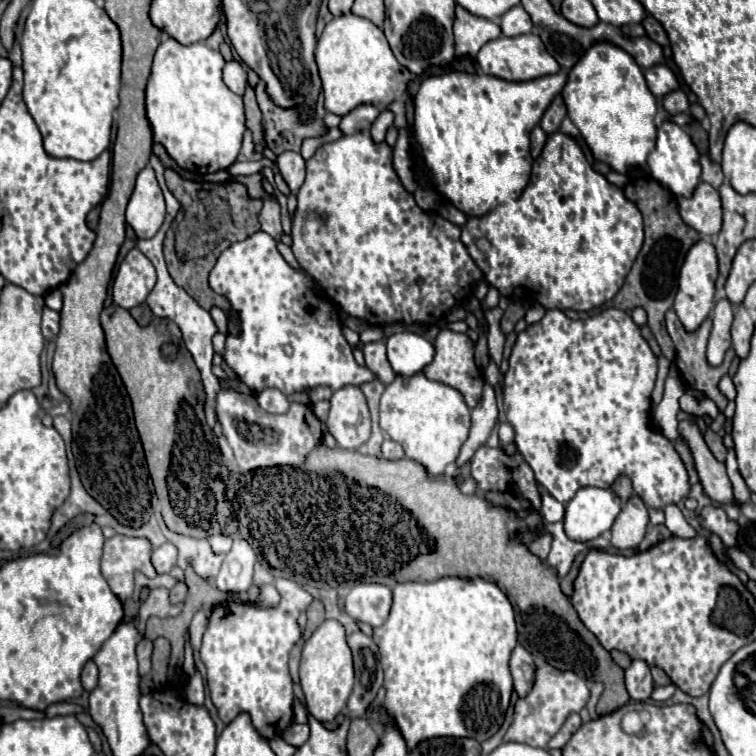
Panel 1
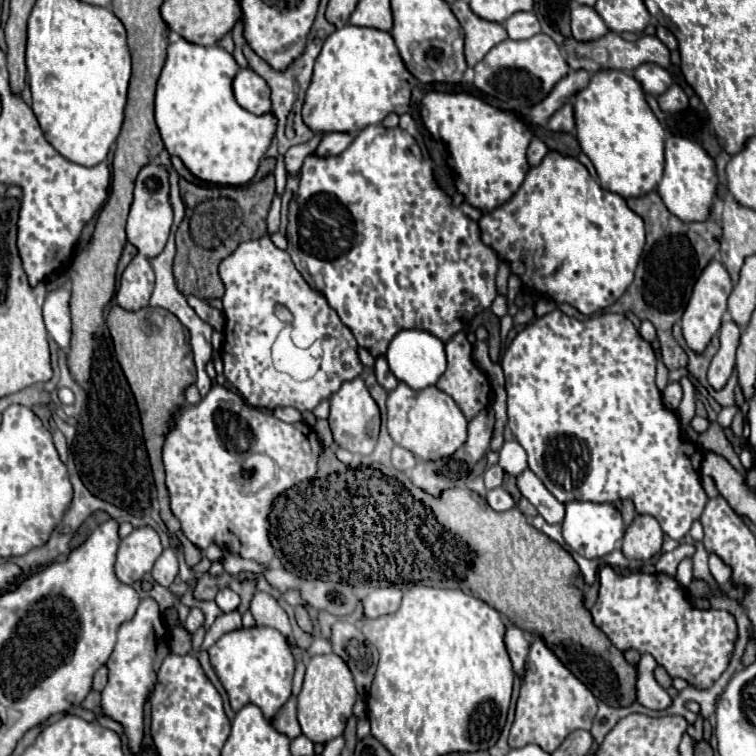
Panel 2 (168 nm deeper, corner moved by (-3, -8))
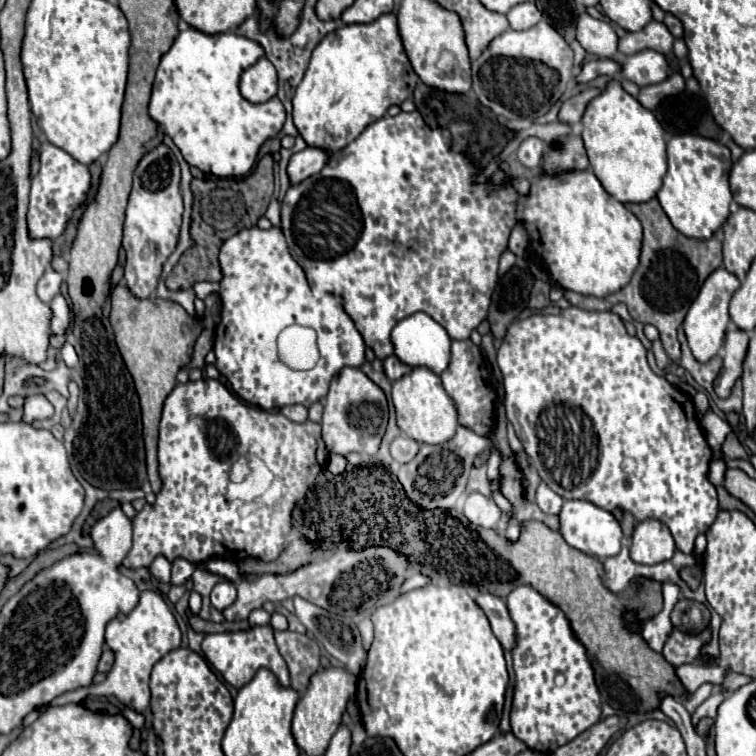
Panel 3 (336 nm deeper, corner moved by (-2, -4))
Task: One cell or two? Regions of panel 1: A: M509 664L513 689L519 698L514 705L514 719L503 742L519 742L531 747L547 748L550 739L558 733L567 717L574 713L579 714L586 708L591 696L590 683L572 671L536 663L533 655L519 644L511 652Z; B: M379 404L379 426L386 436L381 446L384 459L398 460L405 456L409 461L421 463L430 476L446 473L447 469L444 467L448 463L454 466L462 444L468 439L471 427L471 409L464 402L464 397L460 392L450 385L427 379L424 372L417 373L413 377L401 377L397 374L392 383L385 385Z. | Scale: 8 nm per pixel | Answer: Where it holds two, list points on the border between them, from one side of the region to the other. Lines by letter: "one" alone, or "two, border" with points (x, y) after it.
A: two, border (538, 664), (534, 669), (531, 687), (523, 696), (519, 697)
B: two, border (386, 437), (388, 436), (395, 440), (403, 448), (405, 455)

